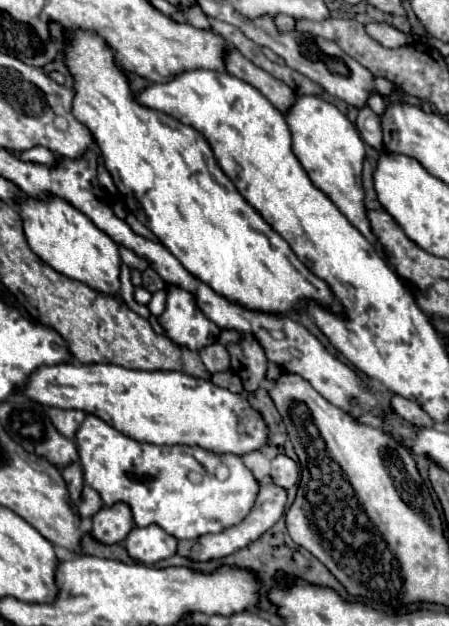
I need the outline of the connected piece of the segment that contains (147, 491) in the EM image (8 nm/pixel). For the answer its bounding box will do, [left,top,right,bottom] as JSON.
[75,414,257,540]

